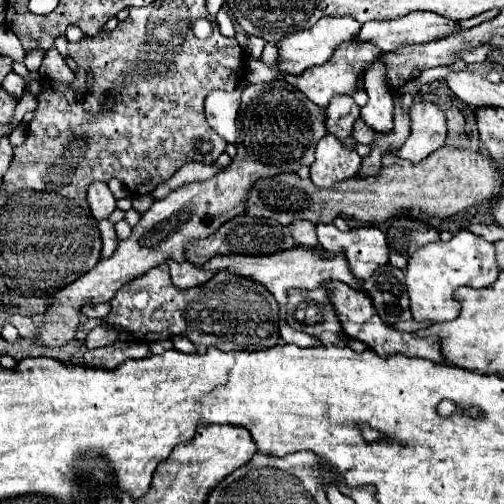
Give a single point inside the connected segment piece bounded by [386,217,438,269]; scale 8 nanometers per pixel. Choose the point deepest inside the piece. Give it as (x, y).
(405, 235)

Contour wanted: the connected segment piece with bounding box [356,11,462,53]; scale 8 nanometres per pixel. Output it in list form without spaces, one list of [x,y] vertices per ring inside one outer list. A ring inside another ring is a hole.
[[[416,11],[410,15],[404,15],[400,19],[390,19],[390,21],[368,21],[362,25],[360,35],[356,37],[358,43],[372,43],[376,45],[382,53],[388,51],[396,51],[398,47],[406,47],[406,45],[424,45],[430,41],[438,41],[438,39],[446,39],[452,37],[456,33],[462,33],[462,27],[458,25],[456,19],[446,19],[442,15],[434,15],[434,13],[424,13],[424,11]]]

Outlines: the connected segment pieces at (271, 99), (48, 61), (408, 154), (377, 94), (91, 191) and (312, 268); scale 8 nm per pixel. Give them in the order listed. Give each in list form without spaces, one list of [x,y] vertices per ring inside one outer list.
[[[276,79],[270,83],[256,83],[256,85],[248,85],[242,91],[242,105],[238,111],[238,131],[242,131],[242,143],[236,143],[236,157],[232,159],[232,163],[228,167],[224,167],[218,175],[214,175],[212,179],[206,181],[194,181],[194,183],[186,183],[182,187],[178,187],[176,191],[172,191],[170,195],[166,195],[164,199],[158,199],[138,221],[138,225],[132,229],[132,235],[124,241],[118,241],[118,249],[110,259],[100,261],[94,269],[90,269],[88,273],[84,273],[80,279],[76,279],[74,283],[70,283],[68,287],[60,289],[54,295],[52,305],[46,311],[46,325],[44,329],[40,329],[38,333],[38,343],[48,345],[48,347],[56,347],[56,345],[64,345],[70,339],[74,339],[76,329],[78,329],[78,313],[80,307],[88,301],[92,303],[102,303],[102,301],[110,301],[114,297],[114,293],[128,281],[132,281],[134,277],[144,275],[150,267],[164,263],[168,259],[174,261],[186,261],[186,245],[198,241],[198,239],[206,239],[210,237],[222,223],[230,221],[236,215],[242,215],[246,211],[246,195],[250,195],[250,187],[268,175],[276,173],[276,167],[282,167],[282,173],[296,173],[302,165],[312,165],[314,163],[314,147],[316,143],[328,133],[326,131],[326,123],[324,123],[326,115],[320,113],[320,107],[314,105],[308,97],[302,95],[302,91],[298,91],[296,87],[290,87],[284,79]]]
[[[56,47],[46,51],[42,67],[40,67],[40,77],[50,79],[50,81],[58,81],[58,83],[72,83],[76,79],[74,71],[66,65],[66,59],[58,53]]]
[[[416,97],[410,107],[410,119],[412,135],[402,145],[402,151],[398,151],[398,157],[418,163],[444,145],[448,135],[446,115],[438,103],[428,101],[424,97]]]
[[[378,59],[364,73],[364,89],[368,93],[368,103],[362,107],[362,119],[376,131],[392,129],[392,93],[386,83],[386,65]]]
[[[92,183],[88,187],[88,203],[94,219],[106,219],[116,209],[116,199],[106,183]]]
[[[292,247],[286,251],[278,251],[274,255],[216,255],[214,259],[210,259],[210,263],[204,265],[204,269],[218,269],[218,271],[228,269],[228,271],[234,271],[236,275],[250,277],[256,283],[270,289],[274,293],[276,301],[280,303],[282,323],[286,323],[288,289],[292,289],[292,287],[314,289],[314,287],[320,287],[322,283],[328,283],[328,281],[342,281],[342,283],[350,285],[352,289],[364,291],[362,281],[352,275],[344,255],[330,255],[330,251],[326,251],[326,249],[318,251],[318,247]]]

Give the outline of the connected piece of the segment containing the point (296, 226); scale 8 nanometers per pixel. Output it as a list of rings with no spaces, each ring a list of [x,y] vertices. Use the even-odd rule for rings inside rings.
[[[294,221],[294,223],[290,223],[290,233],[294,235],[294,241],[298,245],[318,245],[316,231],[314,231],[314,223]]]

